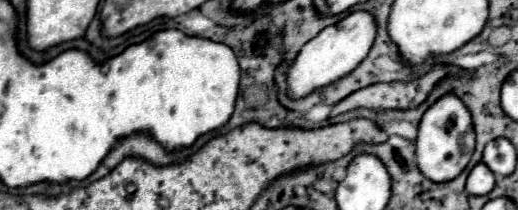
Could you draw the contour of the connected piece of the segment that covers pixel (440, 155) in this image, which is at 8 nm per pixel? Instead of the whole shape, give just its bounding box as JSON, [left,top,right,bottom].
[415,94,475,182]

